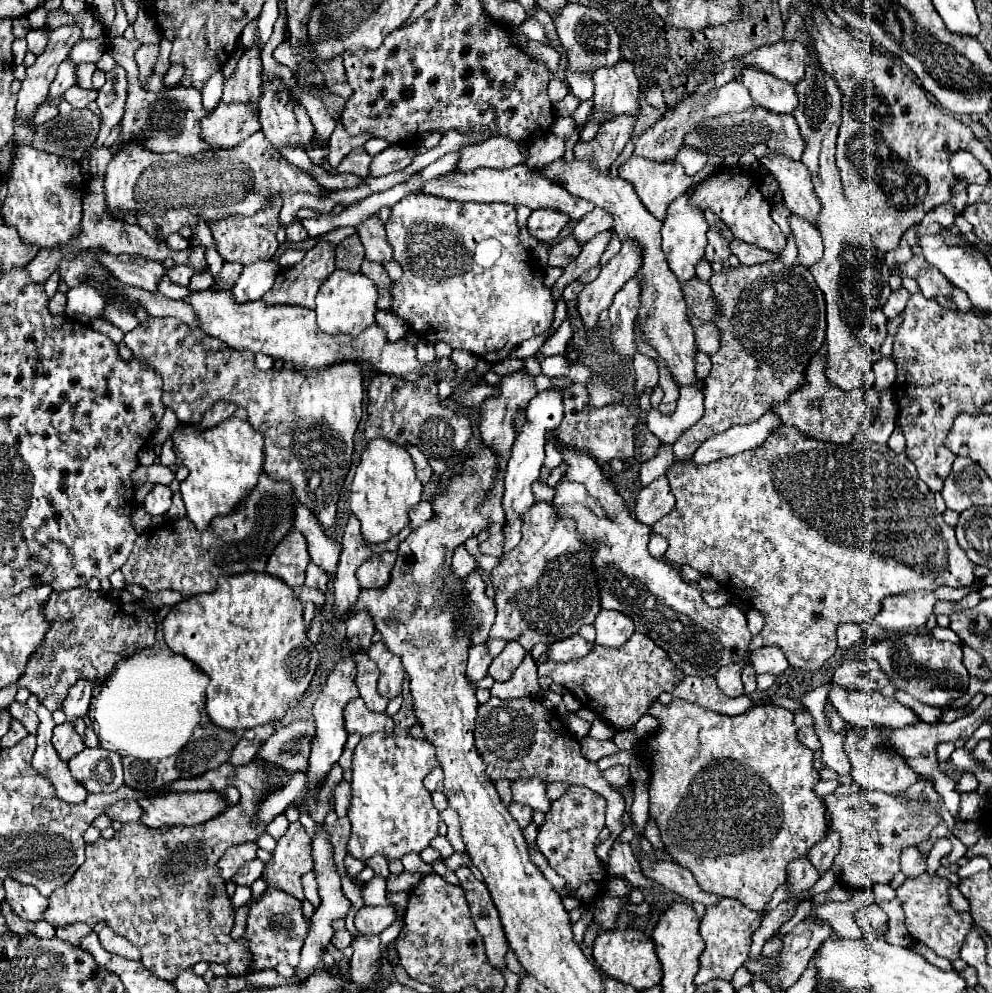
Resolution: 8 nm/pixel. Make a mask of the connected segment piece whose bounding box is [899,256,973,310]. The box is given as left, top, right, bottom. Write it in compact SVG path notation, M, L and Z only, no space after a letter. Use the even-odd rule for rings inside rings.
M913 256L907 264L901 264L899 270L901 270L901 276L907 274L909 278L913 278L919 284L925 298L943 296L943 298L951 300L951 304L959 310L973 308L973 306L969 306L967 294L961 288L953 286L939 270L933 270L933 266L929 266L923 256Z

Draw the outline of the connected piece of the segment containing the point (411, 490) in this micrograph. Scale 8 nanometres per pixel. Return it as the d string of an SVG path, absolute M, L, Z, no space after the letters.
M373 440L361 454L353 484L351 484L351 512L361 522L361 534L367 544L379 544L399 534L409 524L409 510L421 502L423 484L415 476L409 452L389 440Z

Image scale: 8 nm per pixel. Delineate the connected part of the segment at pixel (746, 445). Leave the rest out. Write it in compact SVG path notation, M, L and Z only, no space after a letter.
M765 412L765 416L761 416L757 422L733 426L733 428L725 430L723 434L717 434L713 438L705 440L697 448L697 452L691 456L691 460L685 464L693 464L693 466L709 464L711 460L717 460L717 458L723 458L729 454L753 450L753 448L761 446L761 442L765 442L765 438L773 432L775 426L781 426L781 420L775 414Z

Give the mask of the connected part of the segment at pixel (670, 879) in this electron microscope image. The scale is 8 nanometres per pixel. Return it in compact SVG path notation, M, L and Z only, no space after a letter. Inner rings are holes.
M645 858L639 860L639 862L641 862L641 868L645 870L645 874L649 878L653 878L655 882L663 884L665 888L677 892L685 900L689 900L689 902L701 902L705 906L717 902L717 894L703 892L697 886L697 882L691 876L691 872L687 868L683 868L683 866L679 866L677 862L669 862L669 860L665 860L665 862L661 862L661 860L647 862Z

